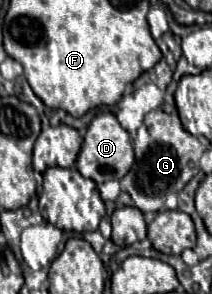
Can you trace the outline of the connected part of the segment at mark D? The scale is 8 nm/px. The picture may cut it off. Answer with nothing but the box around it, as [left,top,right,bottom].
[77,111,135,183]

